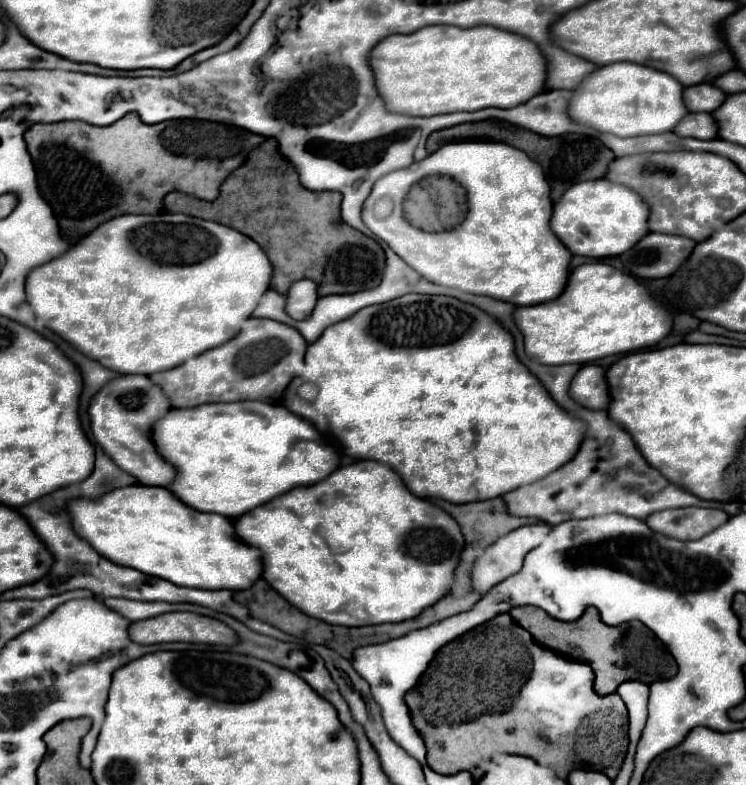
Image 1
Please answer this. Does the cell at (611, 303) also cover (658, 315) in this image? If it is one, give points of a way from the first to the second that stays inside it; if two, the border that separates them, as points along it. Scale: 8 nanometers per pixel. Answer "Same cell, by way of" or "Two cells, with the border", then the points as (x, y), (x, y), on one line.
Same cell, by way of (640, 298)

